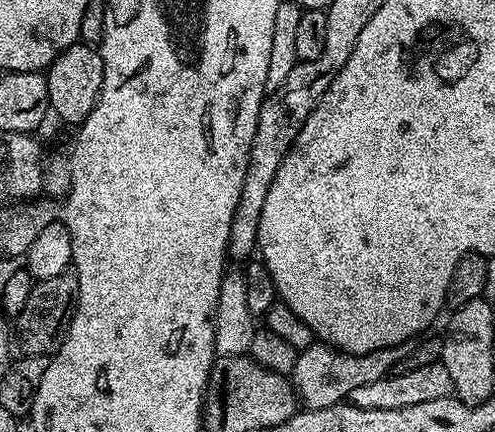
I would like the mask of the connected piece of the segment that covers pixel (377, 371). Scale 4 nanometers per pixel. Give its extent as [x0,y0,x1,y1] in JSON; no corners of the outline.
[290,344,410,409]

